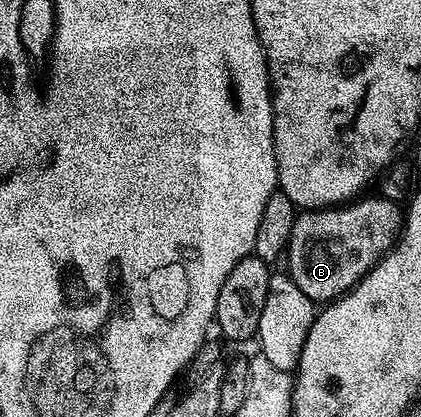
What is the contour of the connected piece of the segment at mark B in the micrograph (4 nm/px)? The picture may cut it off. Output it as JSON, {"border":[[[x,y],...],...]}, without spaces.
{"border":[[[359,197],[354,201],[337,207],[324,209],[303,209],[298,212],[293,221],[291,240],[287,242],[285,260],[289,276],[305,293],[305,297],[323,305],[334,301],[341,295],[346,295],[397,242],[397,236],[402,232],[405,222],[405,211],[400,204],[382,197],[367,199]]]}

